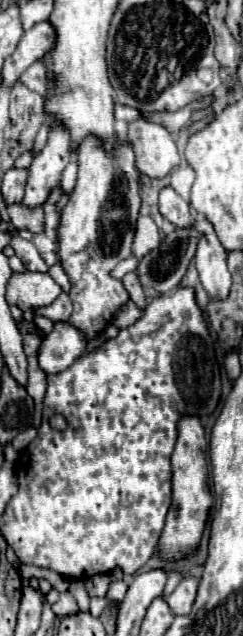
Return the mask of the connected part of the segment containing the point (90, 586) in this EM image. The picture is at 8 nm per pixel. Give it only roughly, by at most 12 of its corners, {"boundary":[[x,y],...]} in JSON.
{"boundary":[[97,574],[85,580],[89,596],[105,596],[109,576]]}

